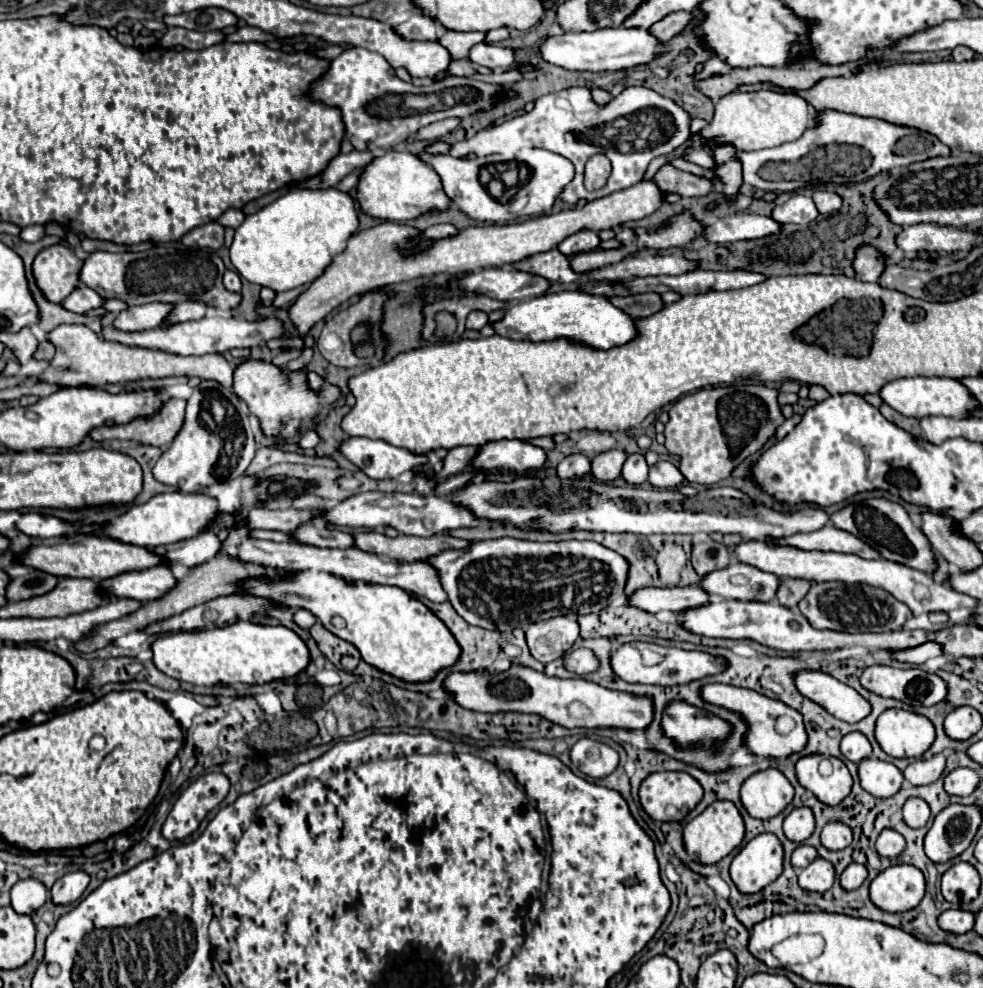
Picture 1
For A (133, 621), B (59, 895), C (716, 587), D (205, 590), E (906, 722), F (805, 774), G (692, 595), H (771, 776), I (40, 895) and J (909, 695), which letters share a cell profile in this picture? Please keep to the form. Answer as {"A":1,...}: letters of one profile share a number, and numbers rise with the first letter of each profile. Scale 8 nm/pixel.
{"A":1,"B":2,"C":3,"D":1,"E":4,"F":5,"G":6,"H":7,"I":8,"J":9}

